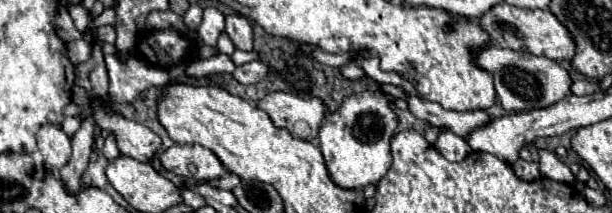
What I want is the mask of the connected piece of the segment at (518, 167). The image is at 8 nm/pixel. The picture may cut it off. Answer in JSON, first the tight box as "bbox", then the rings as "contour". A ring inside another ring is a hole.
{"bbox":[513,159,541,181],"contour":[[[519,159],[513,163],[513,171],[517,173],[517,177],[525,179],[525,181],[535,181],[541,173],[539,173],[539,163],[529,163],[525,159]]]}

